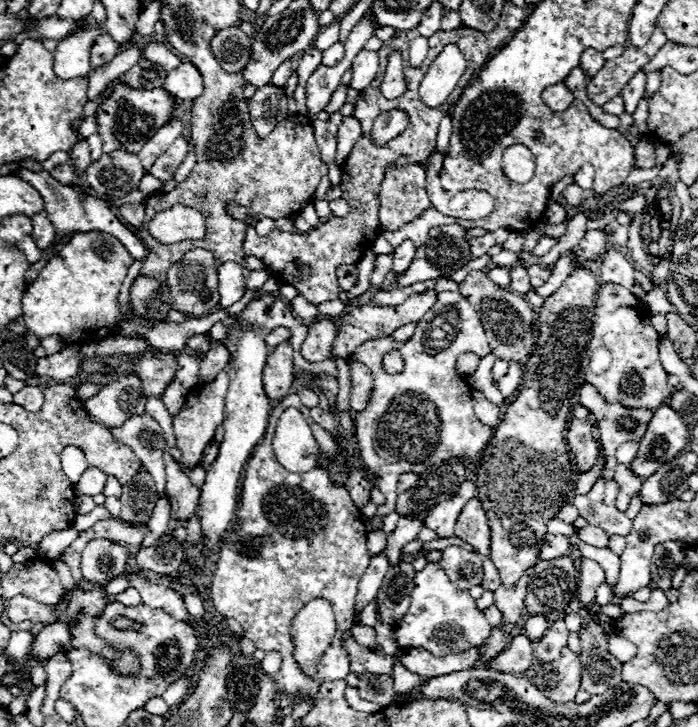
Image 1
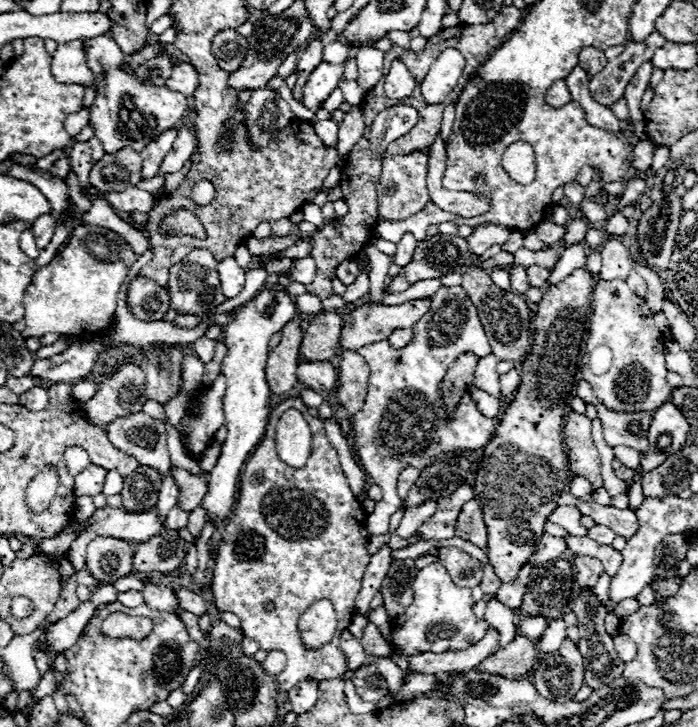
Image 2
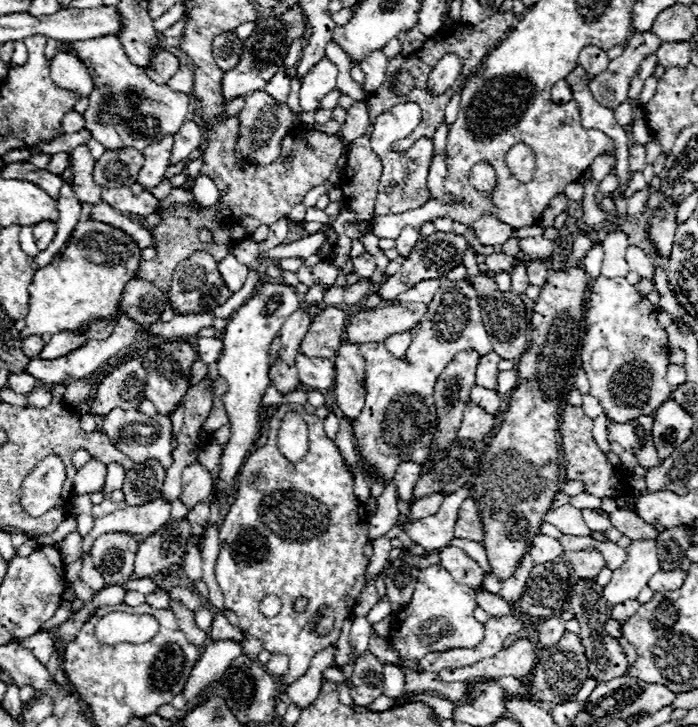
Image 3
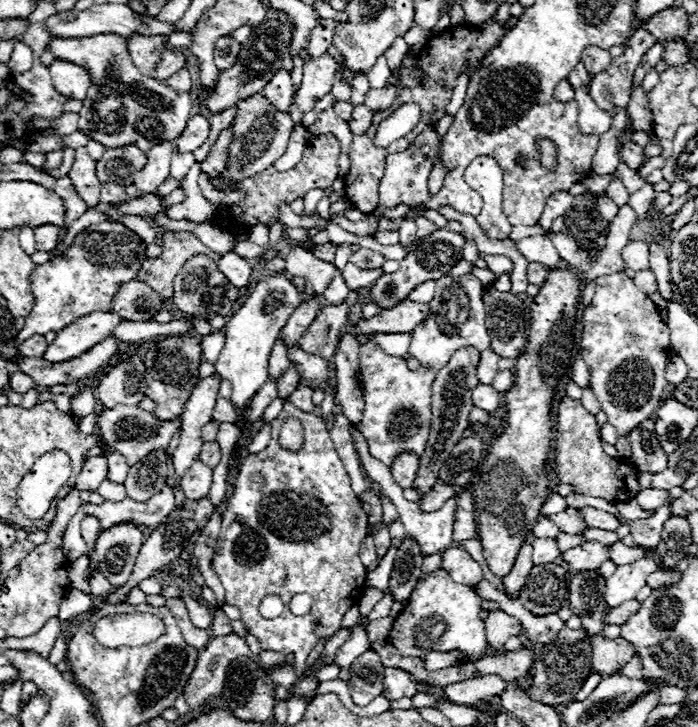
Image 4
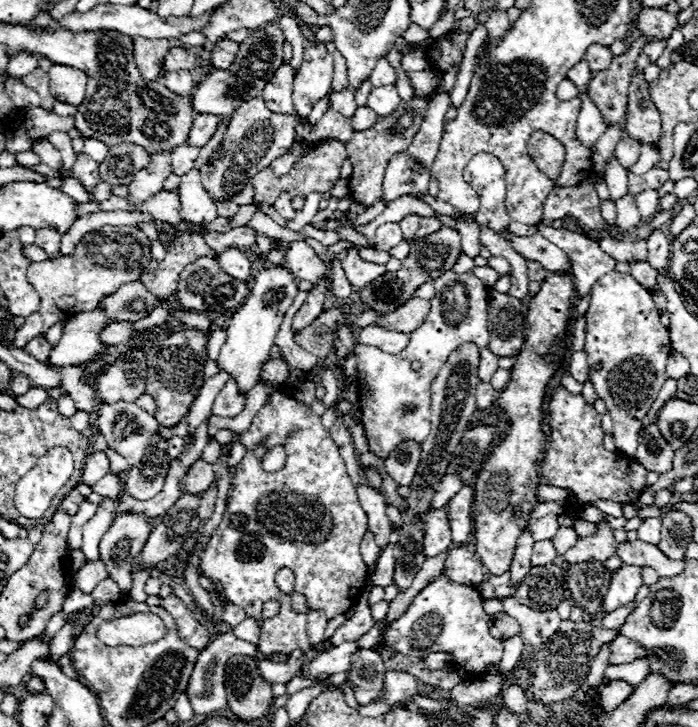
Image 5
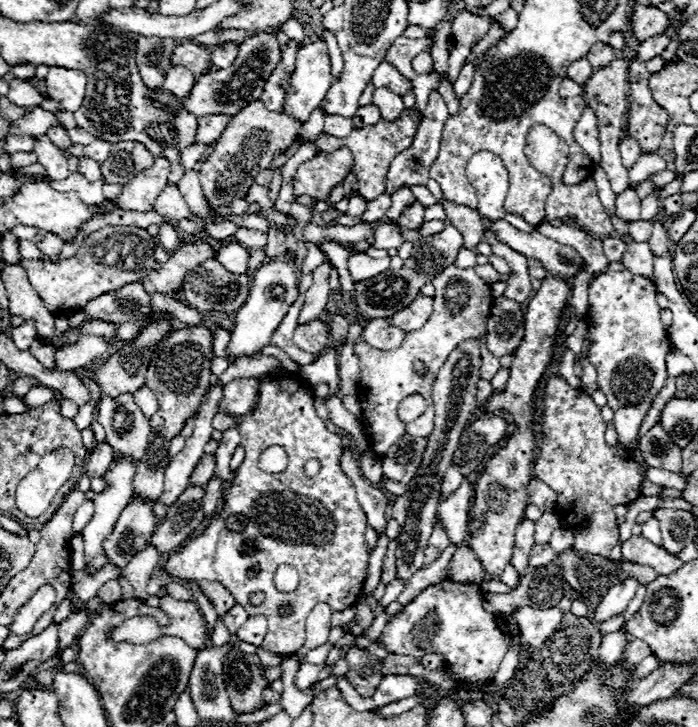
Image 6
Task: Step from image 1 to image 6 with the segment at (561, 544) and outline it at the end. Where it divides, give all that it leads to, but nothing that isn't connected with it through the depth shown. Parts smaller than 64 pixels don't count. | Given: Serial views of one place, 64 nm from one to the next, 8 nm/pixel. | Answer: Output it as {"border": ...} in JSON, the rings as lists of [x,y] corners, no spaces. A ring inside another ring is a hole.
{"border":[[[534,544],[532,552],[530,552],[530,566],[538,568],[538,566],[548,566],[552,564],[556,558],[554,550],[550,548],[550,544]]]}

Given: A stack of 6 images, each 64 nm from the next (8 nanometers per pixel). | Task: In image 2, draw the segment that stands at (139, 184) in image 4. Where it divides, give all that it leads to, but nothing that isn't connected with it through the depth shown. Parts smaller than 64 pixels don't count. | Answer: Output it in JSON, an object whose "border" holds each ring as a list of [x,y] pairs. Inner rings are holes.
{"border":[[[170,128],[168,132],[162,132],[156,140],[146,144],[146,148],[140,152],[144,164],[142,164],[142,178],[154,178],[160,168],[160,160],[168,154],[176,140],[178,128]]]}

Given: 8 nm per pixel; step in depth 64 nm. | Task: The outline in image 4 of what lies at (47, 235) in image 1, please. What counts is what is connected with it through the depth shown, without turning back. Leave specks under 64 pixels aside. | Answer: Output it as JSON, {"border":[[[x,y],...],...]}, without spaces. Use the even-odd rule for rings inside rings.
{"border":[[[44,224],[40,228],[34,228],[34,236],[36,236],[36,250],[54,250],[56,248],[56,240],[58,240],[58,232],[60,228],[56,228],[54,224]]]}

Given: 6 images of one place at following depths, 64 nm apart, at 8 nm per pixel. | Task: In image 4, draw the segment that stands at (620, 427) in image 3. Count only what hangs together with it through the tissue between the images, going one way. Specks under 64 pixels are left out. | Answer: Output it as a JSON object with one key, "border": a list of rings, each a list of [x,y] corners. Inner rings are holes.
{"border":[[[648,418],[644,420],[636,430],[628,434],[628,444],[632,448],[632,458],[634,466],[640,472],[652,472],[664,470],[668,464],[668,456],[662,452],[660,442],[654,434],[654,420]]]}

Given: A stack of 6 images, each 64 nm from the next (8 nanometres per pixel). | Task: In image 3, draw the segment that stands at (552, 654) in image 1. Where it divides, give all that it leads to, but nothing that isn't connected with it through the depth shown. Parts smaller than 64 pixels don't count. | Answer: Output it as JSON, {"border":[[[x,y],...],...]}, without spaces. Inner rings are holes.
{"border":[[[552,616],[548,620],[544,620],[536,632],[536,640],[544,646],[544,648],[552,648],[558,644],[558,640],[564,634],[564,620],[558,616]]]}

